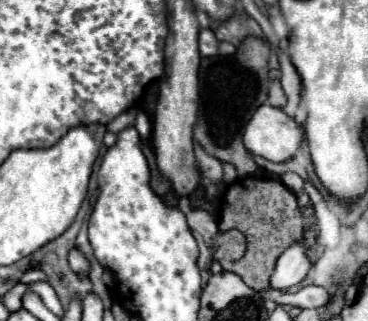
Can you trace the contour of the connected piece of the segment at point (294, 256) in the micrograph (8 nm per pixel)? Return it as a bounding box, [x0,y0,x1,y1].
[270,217,312,289]

